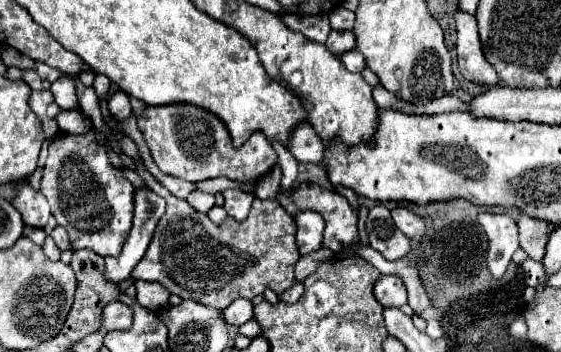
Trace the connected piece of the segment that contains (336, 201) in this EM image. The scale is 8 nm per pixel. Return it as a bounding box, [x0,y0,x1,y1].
[278,183,360,253]

